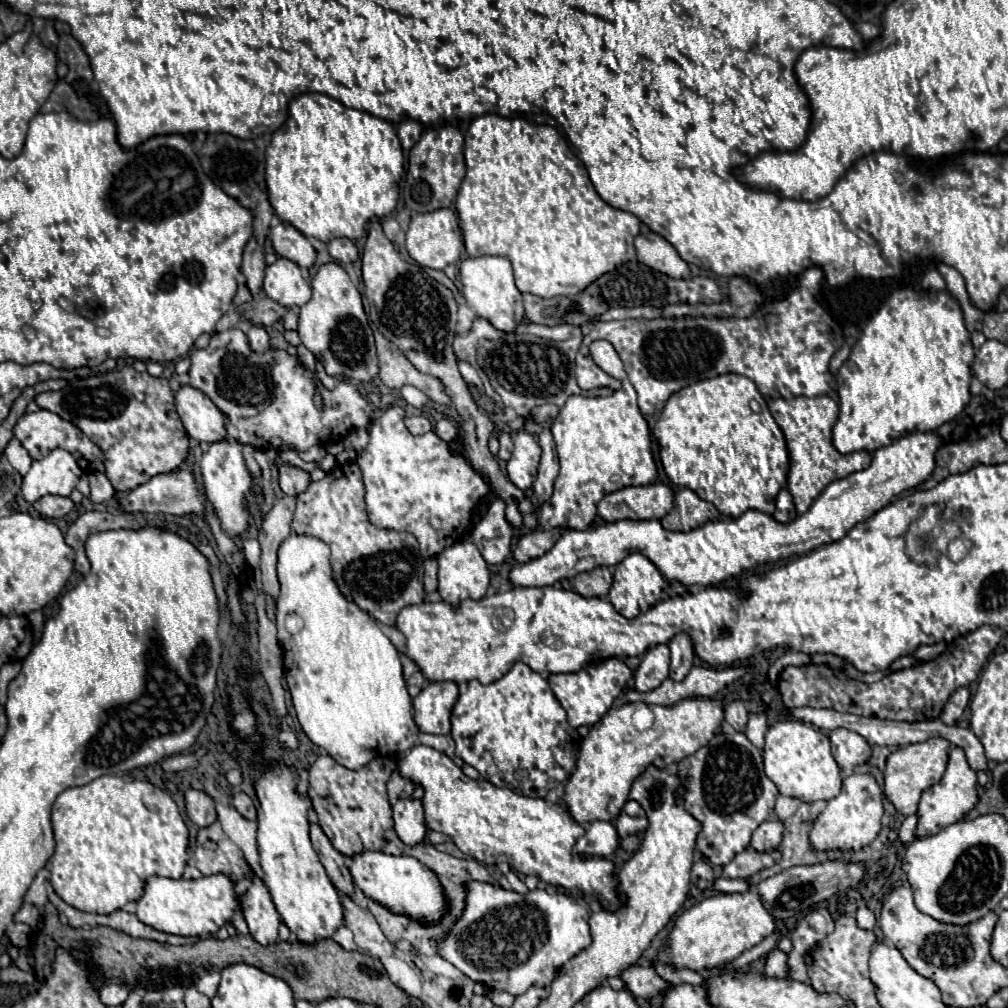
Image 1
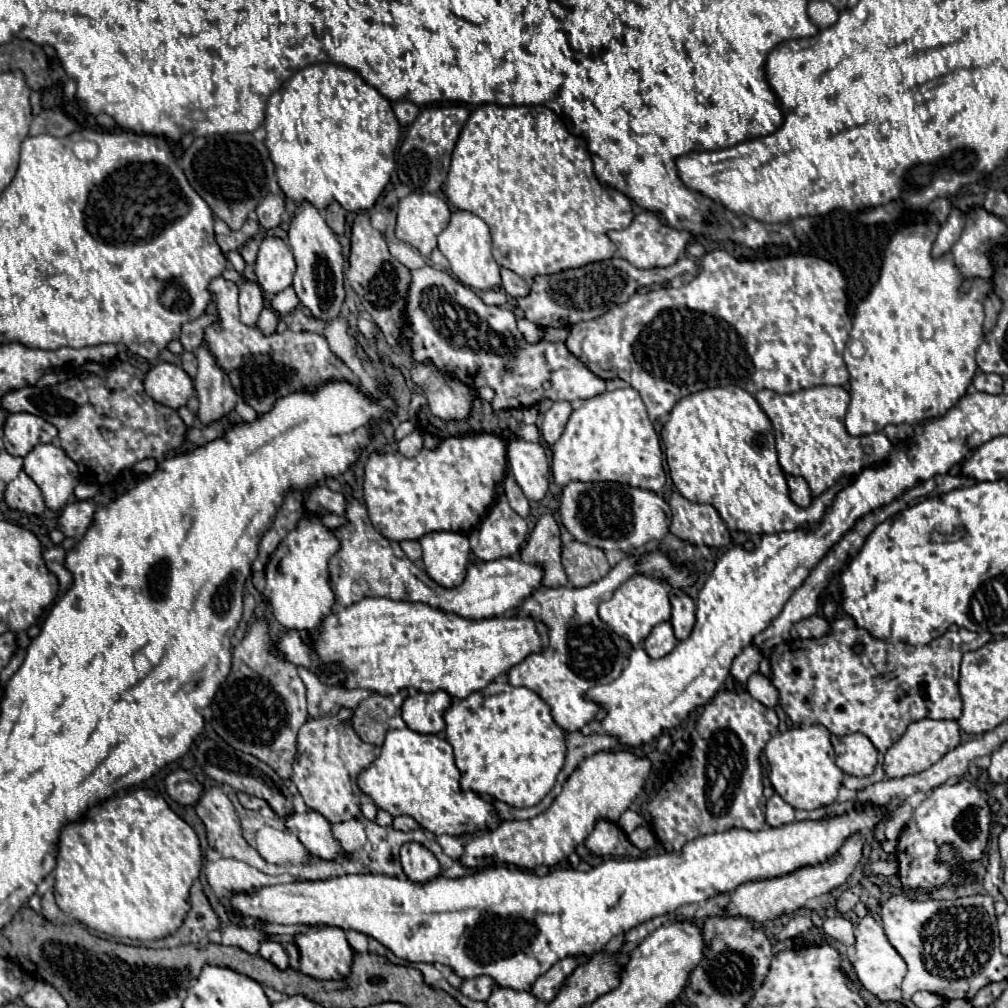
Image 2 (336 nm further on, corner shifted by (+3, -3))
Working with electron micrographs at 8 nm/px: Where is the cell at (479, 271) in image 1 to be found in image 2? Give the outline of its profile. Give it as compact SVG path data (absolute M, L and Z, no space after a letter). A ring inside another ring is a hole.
M453 210L449 226L441 232L441 236L437 238L437 242L439 242L441 254L449 260L453 274L465 286L471 286L473 290L491 290L491 288L495 288L495 286L501 284L501 276L499 276L501 268L499 268L499 264L491 256L489 226L479 216L475 216L471 212Z

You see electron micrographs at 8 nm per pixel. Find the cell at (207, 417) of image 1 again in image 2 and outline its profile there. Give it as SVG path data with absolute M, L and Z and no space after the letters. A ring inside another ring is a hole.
M159 362L155 364L143 380L145 392L159 404L179 408L185 406L193 394L193 382L187 372L175 364Z

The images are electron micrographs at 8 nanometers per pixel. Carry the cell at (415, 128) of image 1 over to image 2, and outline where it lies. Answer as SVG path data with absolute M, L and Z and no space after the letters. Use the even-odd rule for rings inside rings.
M401 100L401 102L393 102L393 110L395 110L395 116L397 116L399 124L401 126L409 126L417 118L419 106L409 102L409 100Z

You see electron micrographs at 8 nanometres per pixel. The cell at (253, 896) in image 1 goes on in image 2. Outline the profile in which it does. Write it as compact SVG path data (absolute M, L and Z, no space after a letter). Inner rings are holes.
M263 940L261 942L261 950L259 954L269 960L271 964L275 964L279 970L287 970L289 968L289 956L285 952L285 948L277 942L271 942L271 940Z

